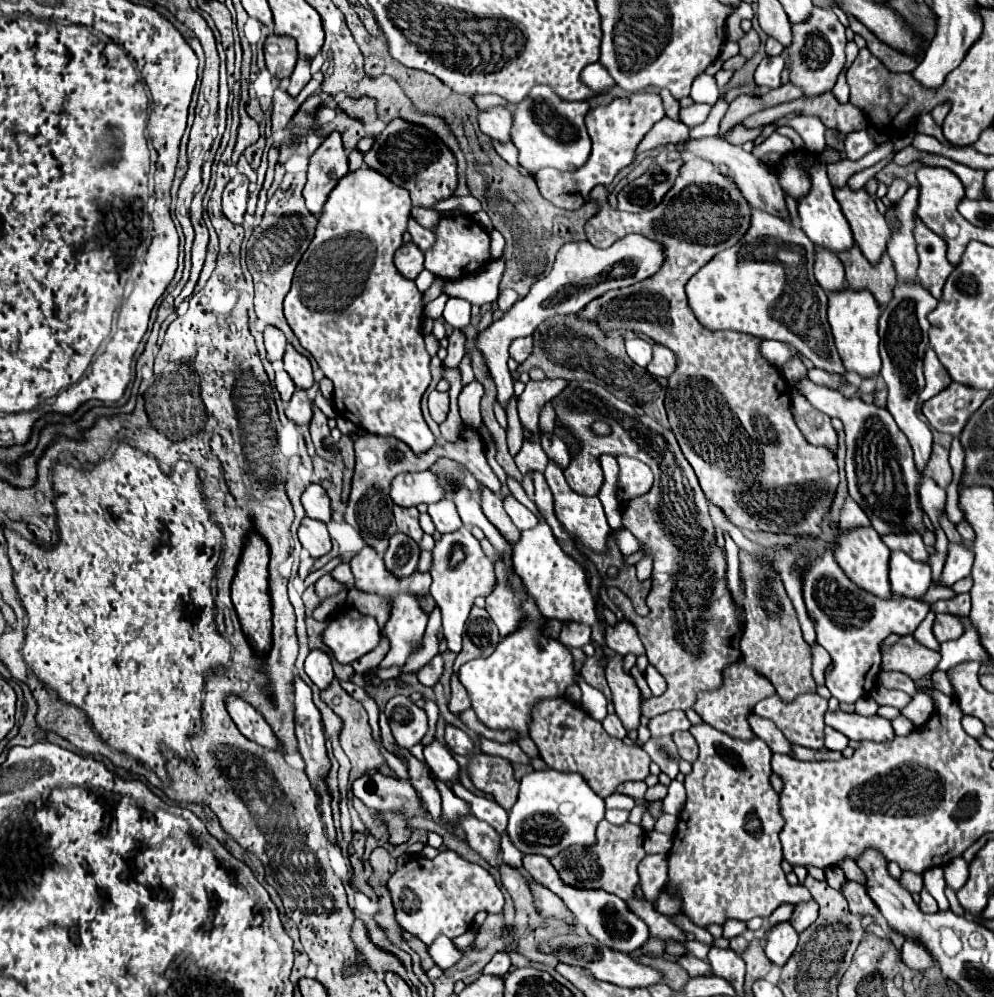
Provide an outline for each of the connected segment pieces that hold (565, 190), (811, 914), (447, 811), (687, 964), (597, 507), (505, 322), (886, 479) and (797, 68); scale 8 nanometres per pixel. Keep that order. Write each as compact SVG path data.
M639 91L629 97L614 99L608 105L599 105L599 107L591 109L585 117L589 137L593 141L591 157L577 171L559 171L559 169L551 169L551 167L531 171L531 175L539 187L539 193L559 209L565 209L565 211L581 209L591 199L589 195L591 195L593 187L611 185L613 177L635 161L637 145L643 141L643 137L649 133L649 129L663 117L665 117L663 101L661 101L659 93L653 93L653 91Z
M811 899L811 901L797 903L797 905L795 905L789 923L793 925L793 929L795 929L797 933L801 933L801 931L807 929L815 919L817 919L817 901Z
M431 773L431 777L435 779L437 789L439 789L441 797L443 797L443 819L449 821L449 823L457 823L461 815L467 815L467 813L469 813L469 805L467 805L463 799L455 797L455 795L451 793L451 789L449 789L443 781L439 781L433 773Z
M693 955L679 957L679 965L689 973L689 977L703 977L703 975L711 973L711 967L705 961L701 961L701 959L693 957Z
M549 461L549 465L547 465L547 469L545 469L543 475L545 475L545 481L547 481L551 493L553 493L553 499L555 499L555 515L557 515L557 519L561 521L561 525L563 525L579 543L583 543L585 547L591 547L591 549L595 549L595 551L605 551L605 541L607 541L607 537L611 535L611 529L609 529L609 525L607 525L607 517L605 517L605 513L603 513L603 505L598 497L588 497L575 493L575 491L567 485L567 481L565 481L565 477L563 477L563 471L561 471L555 463L551 463L551 461Z
M639 233L625 235L623 239L615 241L607 249L597 249L589 241L565 243L557 253L553 271L547 277L539 279L531 287L531 291L525 299L517 301L513 305L513 309L503 313L501 319L493 321L477 337L475 345L493 375L493 381L497 385L499 403L505 407L509 397L513 395L513 377L507 367L507 361L509 361L507 349L513 339L517 339L521 335L531 335L545 319L549 319L553 315L567 315L567 313L581 311L595 297L607 293L611 289L623 289L637 281L653 277L657 273L657 269L661 269L663 261L665 261L663 245L659 245L659 241L655 241L655 239L649 239Z
M809 377L799 381L799 391L803 397L821 413L829 417L839 417L845 427L847 443L847 485L849 495L859 501L867 517L871 519L873 529L879 535L885 533L907 533L913 529L925 531L921 509L919 509L919 473L913 463L913 449L907 437L897 427L895 419L887 409L863 403L859 397L843 397L837 389L823 387L813 383Z
M815 7L805 23L793 25L793 43L787 49L791 83L799 85L805 95L819 95L829 91L837 83L837 77L845 65L845 43L845 27L839 23L833 9Z

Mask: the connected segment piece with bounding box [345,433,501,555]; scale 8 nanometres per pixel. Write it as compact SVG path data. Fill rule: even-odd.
M365 433L363 437L355 439L355 473L353 473L353 481L351 481L351 495L347 501L347 509L345 509L345 521L357 529L365 541L365 545L369 545L371 549L375 549L379 555L385 553L389 539L397 533L395 527L395 519L393 519L393 501L389 497L389 483L395 475L399 473L407 473L407 471L423 471L429 465L435 463L437 457L449 457L453 461L457 461L459 465L467 467L475 479L491 489L495 495L499 495L501 483L495 477L495 473L491 471L489 463L485 459L463 459L463 445L465 445L465 437L459 435L459 441L455 443L443 443L443 445L435 445L433 449L429 449L423 457L415 455L411 451L409 445L405 445L403 441L395 439L395 437L379 437L379 435L371 435Z

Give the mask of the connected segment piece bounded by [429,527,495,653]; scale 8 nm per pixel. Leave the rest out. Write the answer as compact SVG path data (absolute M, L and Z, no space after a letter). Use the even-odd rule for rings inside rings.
M461 527L459 531L443 535L435 543L435 547L431 549L431 555L433 555L431 569L429 569L429 575L433 579L431 595L437 601L437 607L441 609L441 615L443 615L447 649L451 653L459 653L463 627L465 627L465 621L469 617L469 611L473 607L475 597L487 597L493 591L493 585L495 585L493 563L481 551L479 541L465 527Z

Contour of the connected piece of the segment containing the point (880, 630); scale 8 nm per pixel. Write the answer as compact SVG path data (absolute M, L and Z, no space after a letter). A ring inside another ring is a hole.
M825 549L819 557L799 557L795 561L803 569L803 601L807 613L815 625L817 643L825 647L831 655L833 669L825 677L825 685L831 695L841 703L855 703L859 697L867 695L881 671L879 643L889 635L913 635L919 623L927 617L931 605L915 599L881 599L865 589L859 589L837 565L833 553ZM871 669L871 681L867 673Z

